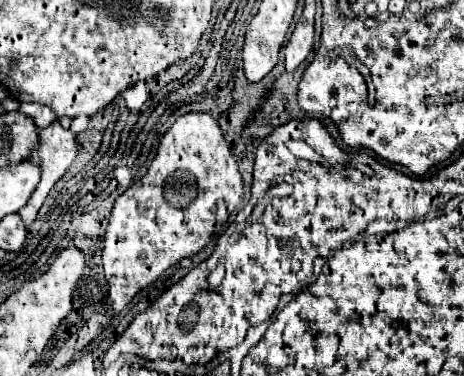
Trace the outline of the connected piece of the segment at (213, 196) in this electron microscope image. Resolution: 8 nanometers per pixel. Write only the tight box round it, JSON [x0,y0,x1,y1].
[102,112,247,310]

